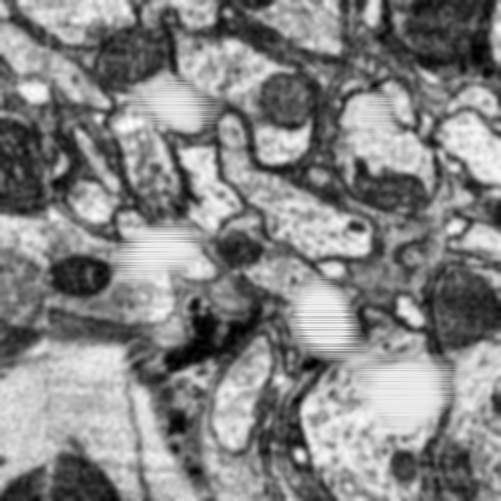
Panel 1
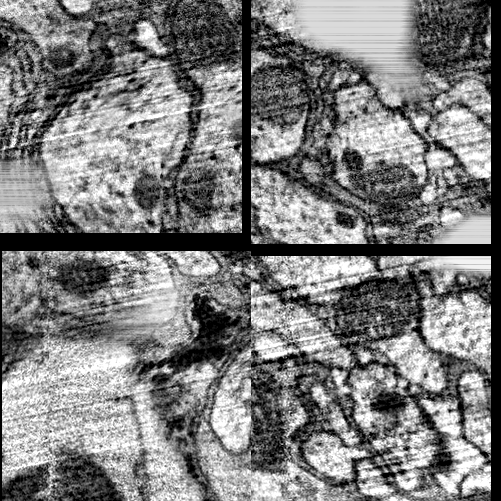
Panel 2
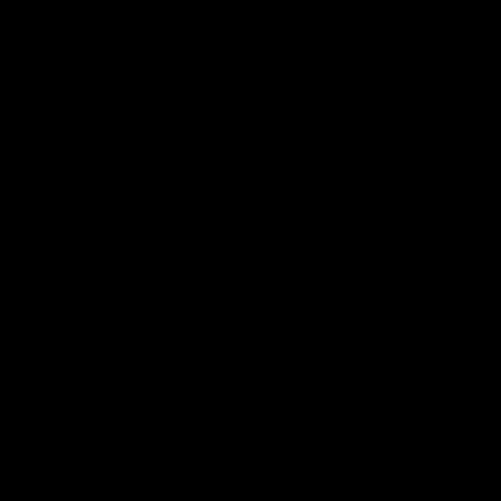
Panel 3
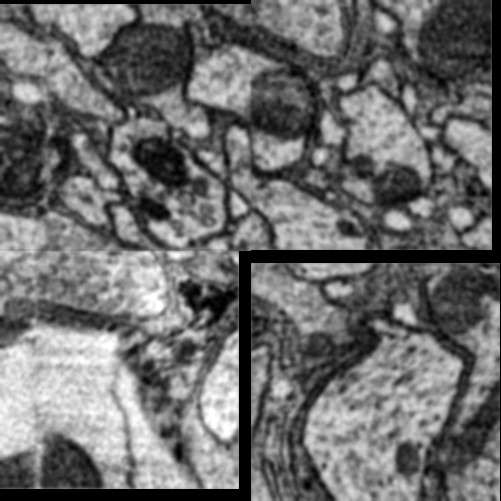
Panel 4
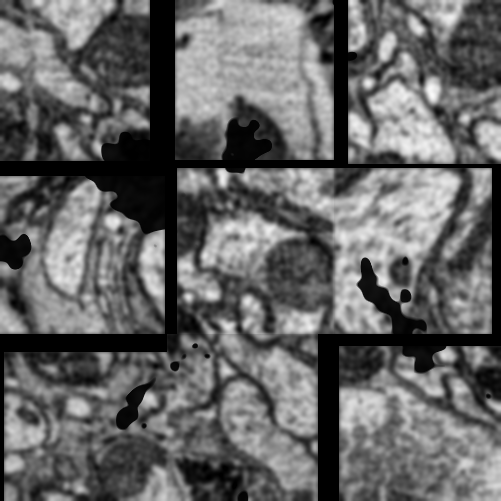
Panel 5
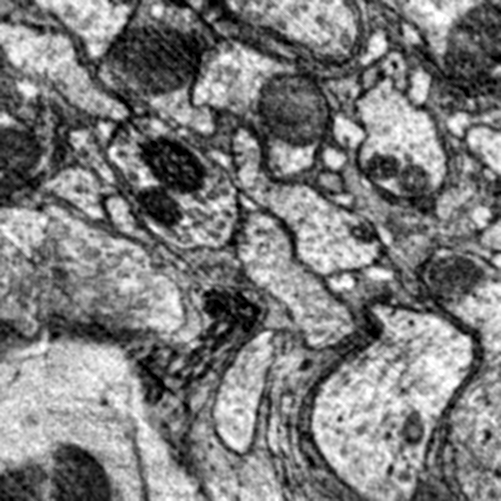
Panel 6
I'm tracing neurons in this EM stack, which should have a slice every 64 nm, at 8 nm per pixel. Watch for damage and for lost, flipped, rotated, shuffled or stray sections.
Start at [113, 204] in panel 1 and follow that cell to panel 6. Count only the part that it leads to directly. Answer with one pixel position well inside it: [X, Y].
[75, 184]

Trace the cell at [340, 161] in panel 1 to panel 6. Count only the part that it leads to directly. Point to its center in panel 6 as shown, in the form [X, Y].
[403, 154]

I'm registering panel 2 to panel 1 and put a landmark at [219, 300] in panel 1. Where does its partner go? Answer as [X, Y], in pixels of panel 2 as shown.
[220, 300]

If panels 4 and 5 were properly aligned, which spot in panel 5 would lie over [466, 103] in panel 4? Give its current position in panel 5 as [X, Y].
[488, 100]

